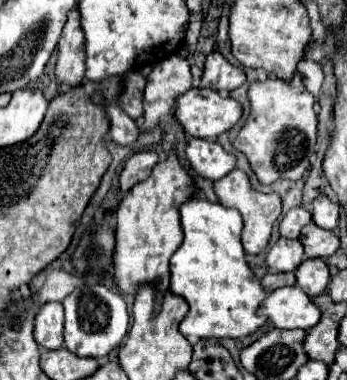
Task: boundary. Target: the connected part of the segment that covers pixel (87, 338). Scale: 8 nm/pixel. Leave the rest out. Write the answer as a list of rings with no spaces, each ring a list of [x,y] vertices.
[[[102,284],[78,286],[64,298],[66,322],[64,322],[64,348],[82,358],[108,356],[128,332],[128,310],[126,302],[118,292],[108,290]]]

